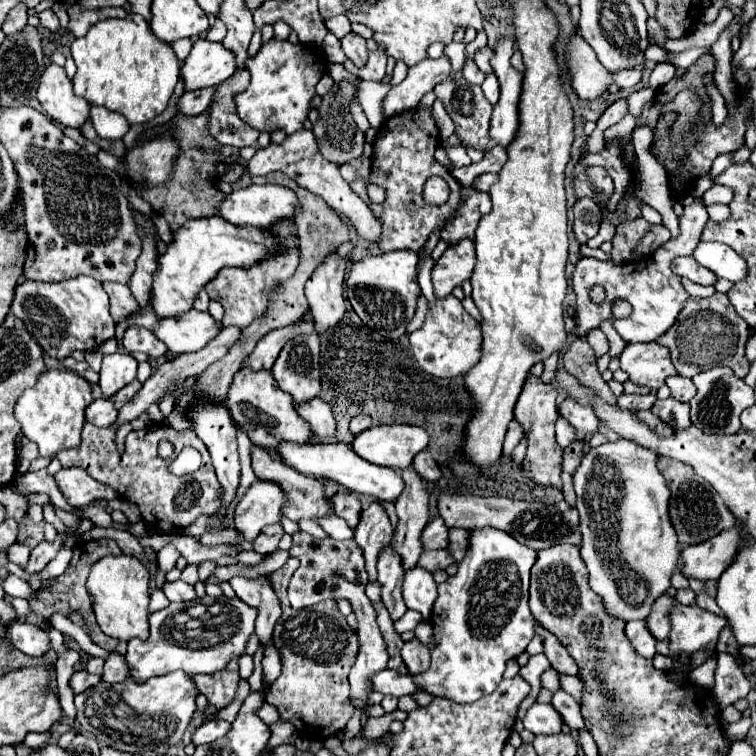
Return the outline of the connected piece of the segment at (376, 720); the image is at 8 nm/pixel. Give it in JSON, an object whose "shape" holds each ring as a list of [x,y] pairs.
{"shape":[[[397,709],[391,713],[385,713],[383,717],[369,717],[367,723],[363,725],[363,735],[369,739],[377,739],[385,733],[389,733],[389,725],[395,720],[405,721],[408,714]]]}

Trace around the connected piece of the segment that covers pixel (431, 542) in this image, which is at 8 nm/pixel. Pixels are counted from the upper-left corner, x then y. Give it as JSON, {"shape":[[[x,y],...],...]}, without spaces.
{"shape":[[[441,517],[427,523],[427,527],[423,529],[423,547],[425,549],[449,547],[449,527],[443,523]]]}

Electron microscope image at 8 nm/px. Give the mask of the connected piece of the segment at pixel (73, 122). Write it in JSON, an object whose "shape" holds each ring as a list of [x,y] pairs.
{"shape":[[[47,65],[41,75],[37,99],[43,111],[63,127],[83,127],[89,121],[89,103],[71,89],[71,79],[59,65]]]}

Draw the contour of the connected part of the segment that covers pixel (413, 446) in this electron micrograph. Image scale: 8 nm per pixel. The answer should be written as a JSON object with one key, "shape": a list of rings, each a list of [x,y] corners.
{"shape":[[[377,425],[355,437],[353,451],[369,463],[405,469],[429,443],[425,429],[415,425]]]}

